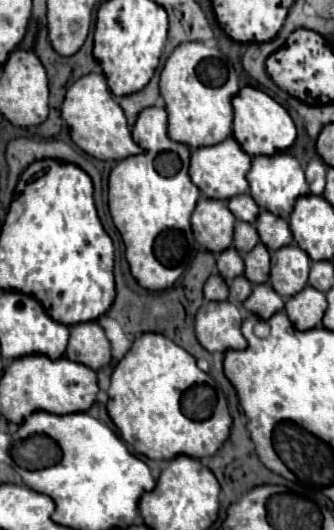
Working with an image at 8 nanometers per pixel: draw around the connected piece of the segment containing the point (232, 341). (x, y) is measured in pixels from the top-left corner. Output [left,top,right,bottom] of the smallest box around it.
[195,301,245,353]

